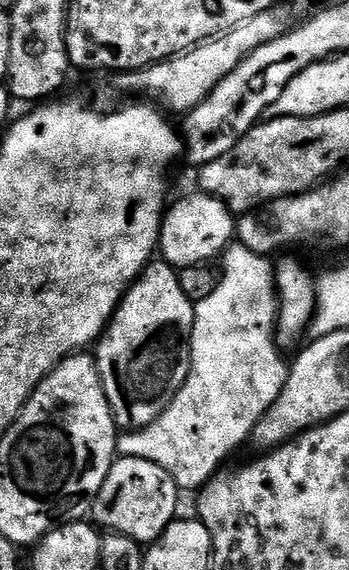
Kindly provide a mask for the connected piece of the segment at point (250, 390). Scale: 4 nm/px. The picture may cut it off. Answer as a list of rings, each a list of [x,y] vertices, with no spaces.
[[[233,242],[224,251],[218,264],[220,281],[214,294],[195,301],[192,327],[192,365],[186,382],[166,410],[150,426],[128,430],[119,437],[120,456],[146,458],[174,478],[176,487],[185,493],[195,493],[221,471],[224,459],[235,448],[249,443],[252,431],[270,406],[282,394],[288,377],[289,361],[276,339],[276,322],[280,302],[276,291],[276,270],[265,253],[250,250],[246,245]]]

